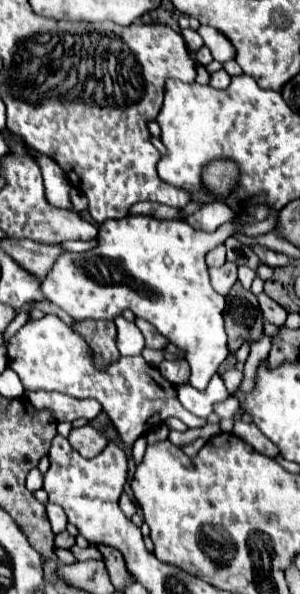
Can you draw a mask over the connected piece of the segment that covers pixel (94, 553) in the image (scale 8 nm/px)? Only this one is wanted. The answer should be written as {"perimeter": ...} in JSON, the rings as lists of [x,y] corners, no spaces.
{"perimeter":[[[74,545],[70,551],[72,551],[72,555],[78,561],[82,561],[82,559],[102,559],[102,555],[98,553],[98,549],[80,549],[78,545]]]}

